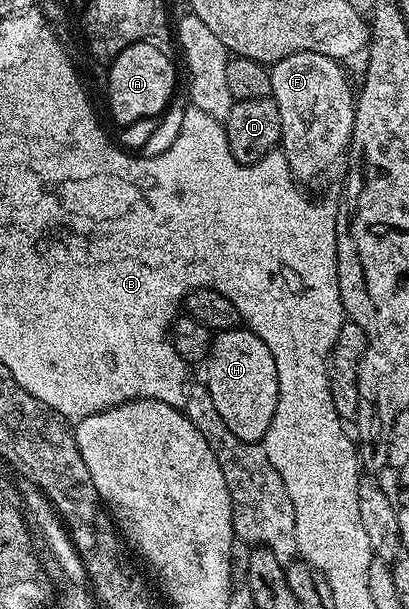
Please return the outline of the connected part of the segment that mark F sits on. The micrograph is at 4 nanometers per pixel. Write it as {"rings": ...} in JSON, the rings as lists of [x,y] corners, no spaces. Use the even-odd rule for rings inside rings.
{"rings":[[[294,52],[271,65],[272,94],[280,115],[280,143],[286,162],[297,181],[312,180],[320,176],[336,159],[345,155],[354,130],[354,88],[348,85],[344,72],[337,61],[313,52]]]}

